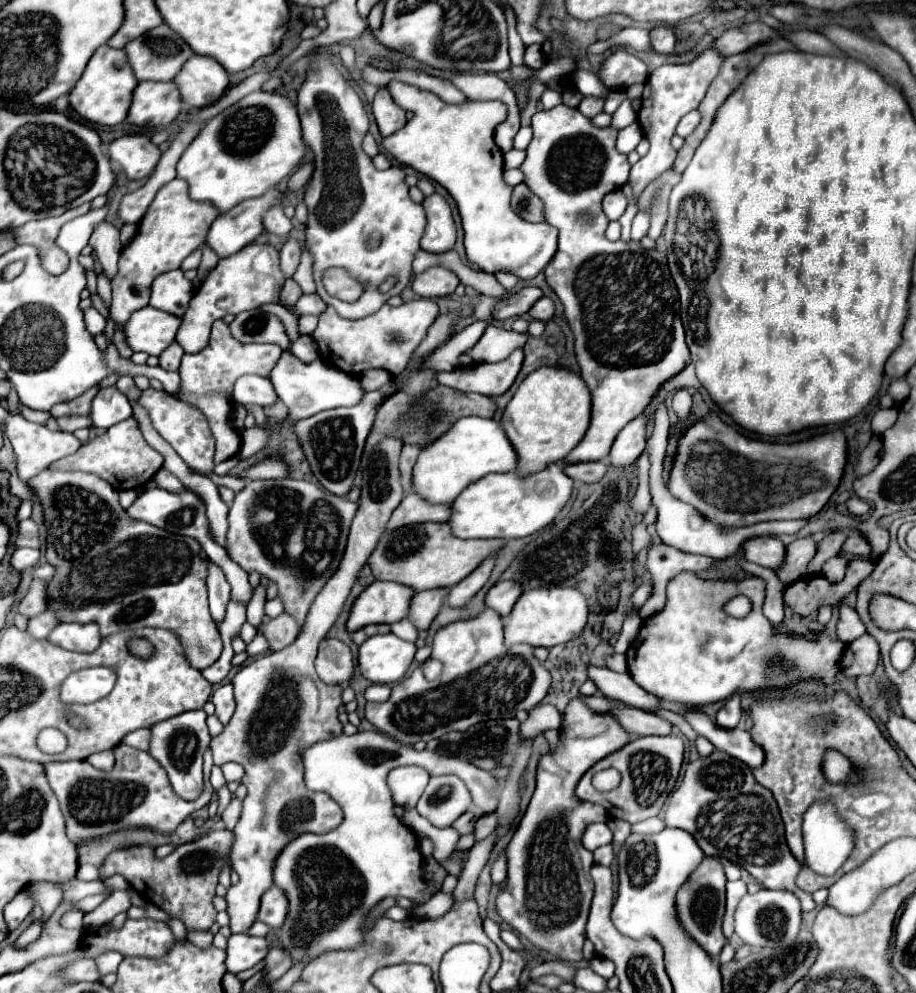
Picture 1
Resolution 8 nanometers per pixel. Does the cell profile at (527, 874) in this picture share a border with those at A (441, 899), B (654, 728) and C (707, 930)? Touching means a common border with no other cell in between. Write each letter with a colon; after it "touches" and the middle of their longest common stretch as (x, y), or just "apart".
A: apart
B: touches (622, 725)
C: apart

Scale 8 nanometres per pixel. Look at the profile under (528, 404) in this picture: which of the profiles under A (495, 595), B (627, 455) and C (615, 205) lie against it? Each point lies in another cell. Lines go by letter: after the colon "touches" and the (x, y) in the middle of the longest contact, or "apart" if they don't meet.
A: apart
B: apart
C: apart

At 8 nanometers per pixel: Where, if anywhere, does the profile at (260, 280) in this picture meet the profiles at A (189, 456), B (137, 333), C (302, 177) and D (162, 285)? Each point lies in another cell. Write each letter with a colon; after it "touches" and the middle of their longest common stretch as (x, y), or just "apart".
A: apart
B: touches (177, 329)
C: apart
D: touches (188, 303)

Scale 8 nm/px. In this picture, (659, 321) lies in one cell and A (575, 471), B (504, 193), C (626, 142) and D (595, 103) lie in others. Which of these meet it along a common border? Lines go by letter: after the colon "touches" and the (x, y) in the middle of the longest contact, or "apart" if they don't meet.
A: touches (583, 462)
B: touches (557, 243)
C: touches (615, 145)
D: touches (582, 113)

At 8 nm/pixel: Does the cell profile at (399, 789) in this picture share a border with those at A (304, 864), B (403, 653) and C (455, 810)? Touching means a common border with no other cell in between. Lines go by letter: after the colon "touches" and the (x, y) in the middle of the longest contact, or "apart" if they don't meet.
A: touches (395, 768)
B: apart
C: touches (422, 793)

